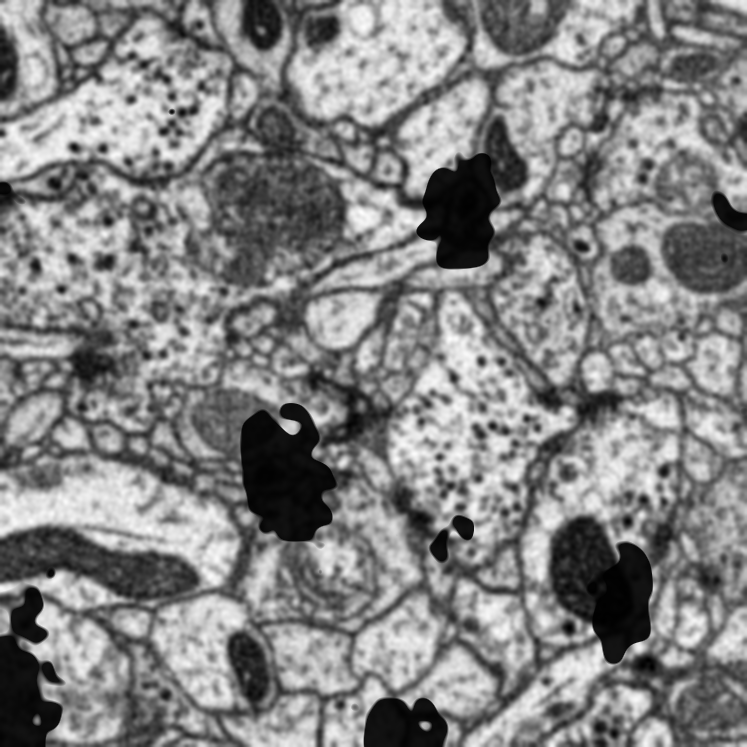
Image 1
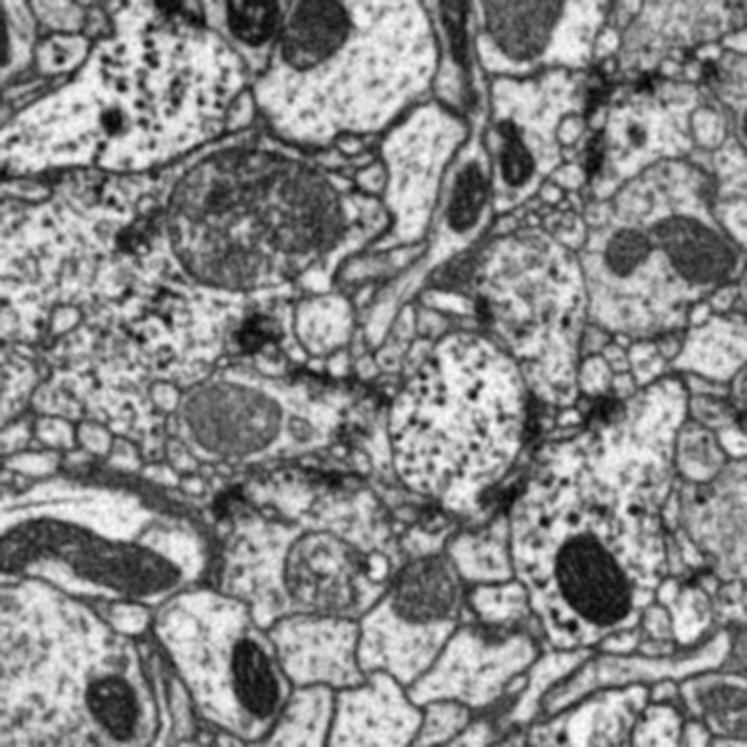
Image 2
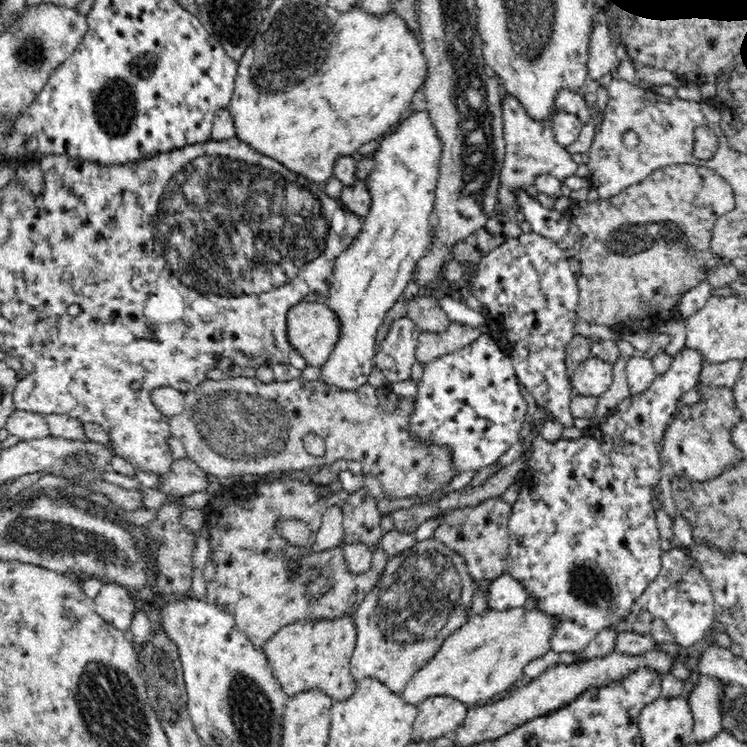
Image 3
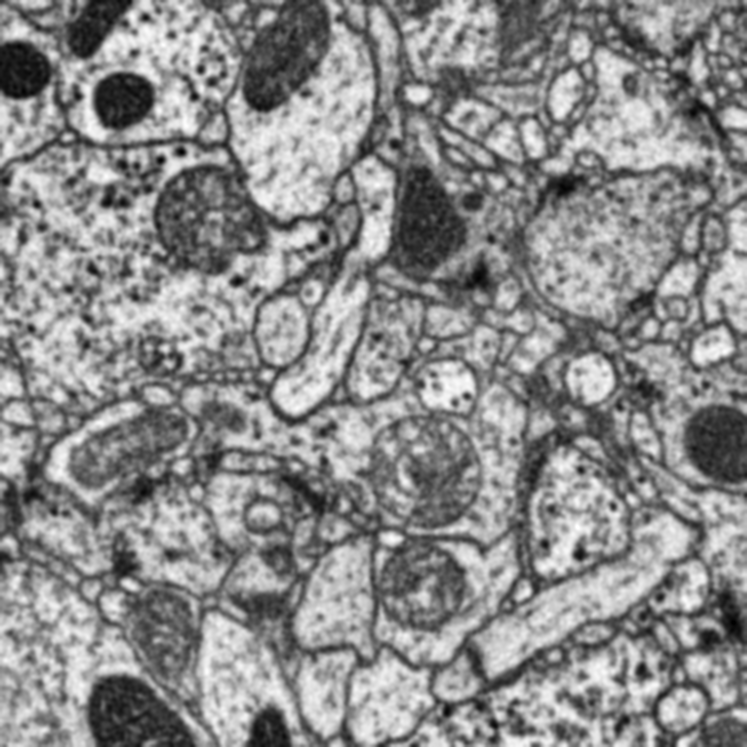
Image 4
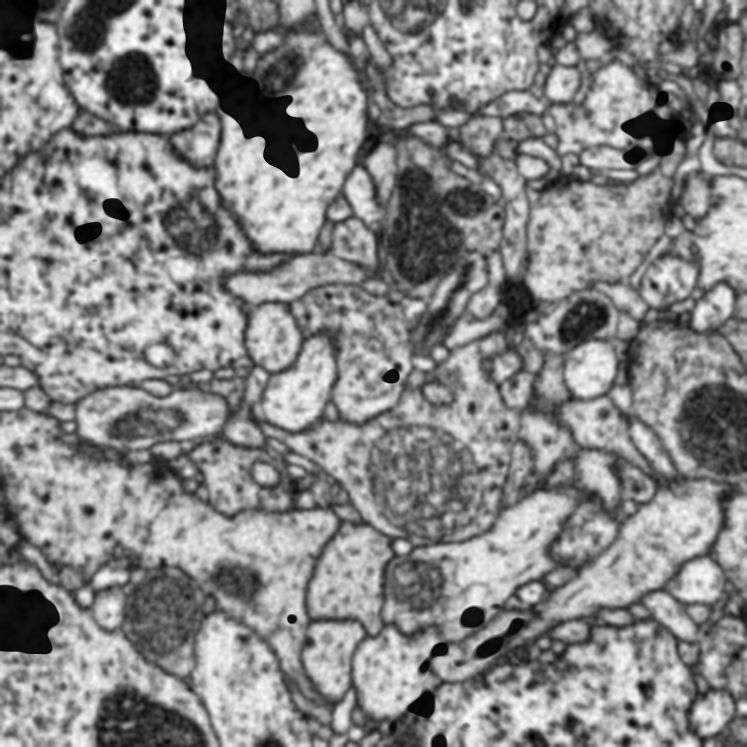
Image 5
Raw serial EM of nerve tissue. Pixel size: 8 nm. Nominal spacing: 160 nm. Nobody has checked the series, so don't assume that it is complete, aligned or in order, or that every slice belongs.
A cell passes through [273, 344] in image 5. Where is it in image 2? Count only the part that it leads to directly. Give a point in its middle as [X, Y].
[326, 323]

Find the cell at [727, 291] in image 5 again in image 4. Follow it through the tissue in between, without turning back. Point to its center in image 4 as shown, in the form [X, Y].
[717, 345]

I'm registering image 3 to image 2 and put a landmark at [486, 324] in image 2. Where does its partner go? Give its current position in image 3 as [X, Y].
[488, 328]

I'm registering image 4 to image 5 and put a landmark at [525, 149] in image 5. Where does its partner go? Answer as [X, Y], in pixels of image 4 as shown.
[527, 144]

